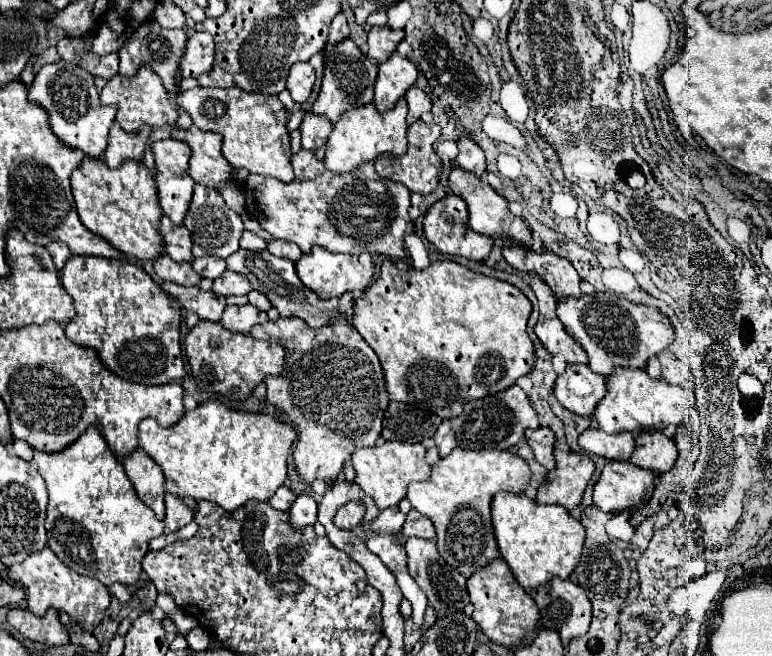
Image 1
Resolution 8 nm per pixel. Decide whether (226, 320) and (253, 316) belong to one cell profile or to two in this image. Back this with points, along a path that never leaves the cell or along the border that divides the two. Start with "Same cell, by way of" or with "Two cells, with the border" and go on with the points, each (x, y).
Same cell, by way of (240, 325)

